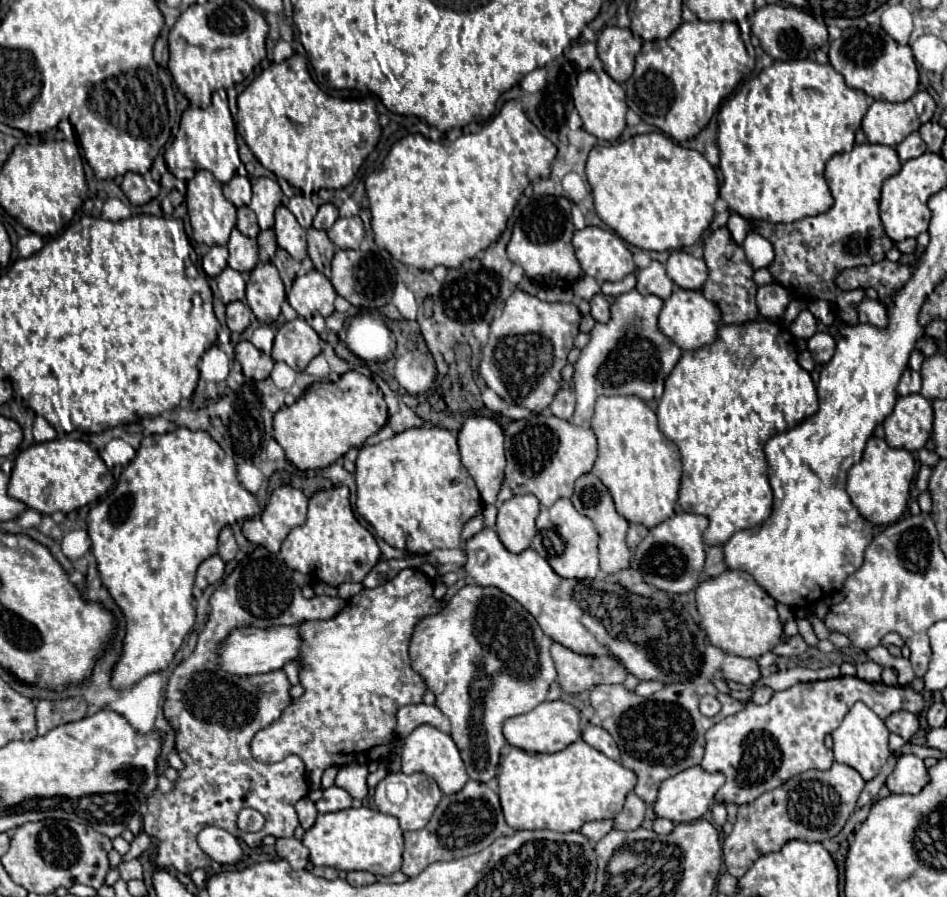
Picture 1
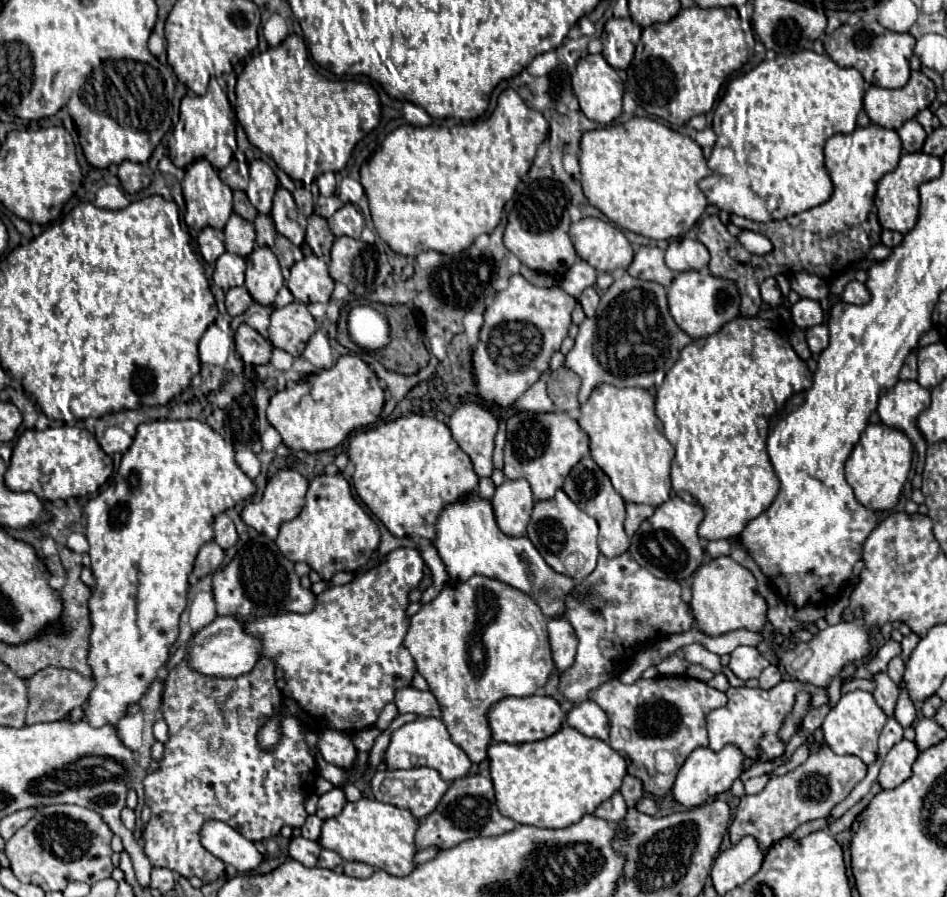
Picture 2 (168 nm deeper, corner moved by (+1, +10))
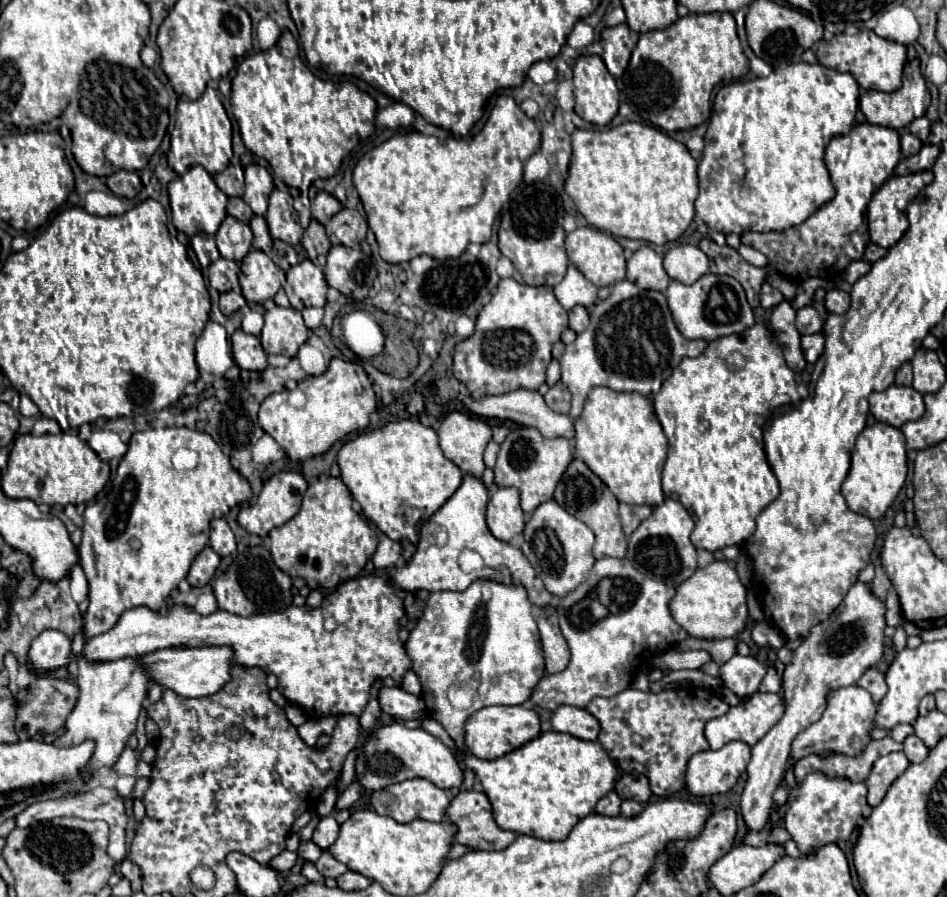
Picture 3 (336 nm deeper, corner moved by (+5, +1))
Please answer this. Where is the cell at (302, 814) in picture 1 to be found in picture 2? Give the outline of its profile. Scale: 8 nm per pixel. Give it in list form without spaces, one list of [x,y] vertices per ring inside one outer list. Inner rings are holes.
[[[317,814],[307,816],[307,820],[305,820],[303,828],[301,828],[301,836],[309,838],[309,840],[317,840],[319,834],[321,834],[321,824],[323,824],[323,820]]]

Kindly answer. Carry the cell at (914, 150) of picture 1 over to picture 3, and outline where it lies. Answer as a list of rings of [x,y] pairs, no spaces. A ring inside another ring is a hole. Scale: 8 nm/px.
[[[903,133],[901,135],[901,153],[903,153],[903,157],[911,157],[921,147],[923,147],[923,143],[913,133]]]

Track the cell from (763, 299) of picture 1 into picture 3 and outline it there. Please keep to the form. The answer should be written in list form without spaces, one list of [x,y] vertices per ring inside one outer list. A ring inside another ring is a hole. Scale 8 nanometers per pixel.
[[[765,283],[765,285],[761,287],[761,305],[763,305],[765,309],[771,309],[771,307],[779,305],[781,301],[783,301],[783,295],[781,295],[777,289],[773,289],[769,283]]]

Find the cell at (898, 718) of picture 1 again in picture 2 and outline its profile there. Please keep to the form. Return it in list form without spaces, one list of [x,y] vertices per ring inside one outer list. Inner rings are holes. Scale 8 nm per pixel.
[[[877,674],[873,680],[877,682],[877,688],[875,688],[875,692],[873,692],[877,706],[879,706],[887,716],[893,716],[893,714],[895,714],[897,696],[899,696],[897,684],[895,684],[887,674]]]

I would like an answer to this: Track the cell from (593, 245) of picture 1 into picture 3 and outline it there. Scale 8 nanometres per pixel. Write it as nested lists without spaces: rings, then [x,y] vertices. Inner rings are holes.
[[[579,227],[565,237],[565,247],[569,261],[597,287],[609,287],[617,281],[625,279],[625,255],[621,245],[607,233],[595,229],[595,227]]]

